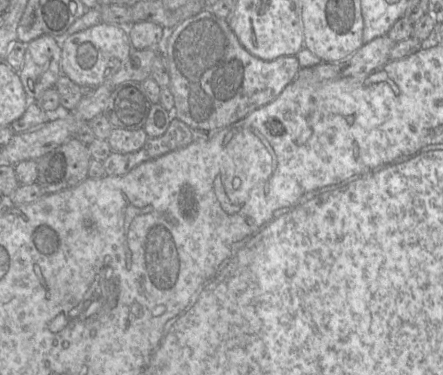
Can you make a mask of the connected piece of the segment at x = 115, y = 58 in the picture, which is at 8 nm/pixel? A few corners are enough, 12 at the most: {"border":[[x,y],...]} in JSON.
{"border":[[101,22],[61,40],[62,74],[100,86],[128,60],[128,27]]}

